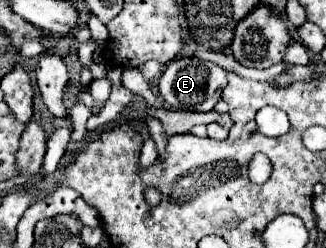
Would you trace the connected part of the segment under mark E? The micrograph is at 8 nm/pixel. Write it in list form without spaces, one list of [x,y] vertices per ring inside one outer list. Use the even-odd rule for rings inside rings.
[[[179,58],[173,60],[161,80],[159,80],[159,94],[169,104],[171,110],[187,110],[187,112],[211,112],[217,100],[221,98],[221,90],[227,84],[227,74],[221,66],[201,60],[201,58]]]

